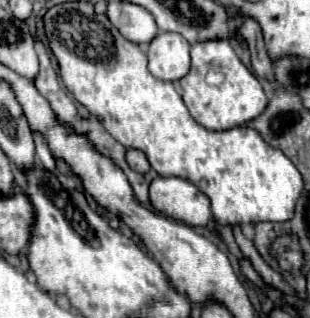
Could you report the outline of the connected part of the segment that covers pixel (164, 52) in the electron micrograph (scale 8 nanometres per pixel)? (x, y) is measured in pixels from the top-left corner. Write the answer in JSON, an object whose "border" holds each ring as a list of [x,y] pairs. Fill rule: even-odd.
{"border":[[[160,31],[148,47],[148,69],[162,81],[178,81],[190,69],[188,41],[180,33]]]}

